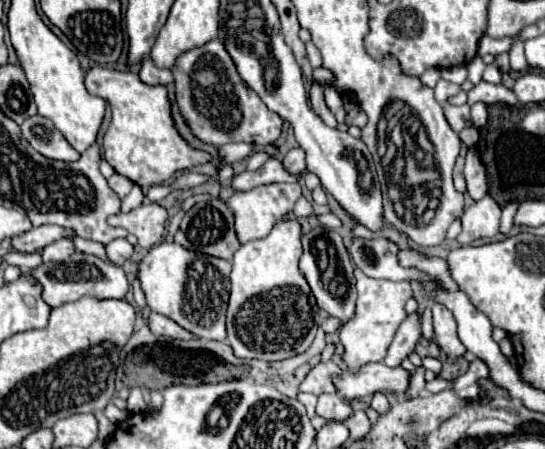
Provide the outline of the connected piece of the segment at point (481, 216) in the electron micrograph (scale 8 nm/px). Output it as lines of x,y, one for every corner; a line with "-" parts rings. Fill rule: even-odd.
485,195
481,201
465,209
461,223
463,229
457,235
457,241
461,245
471,245
475,239
495,237
499,231
499,219
501,219
501,207
491,199
491,195

